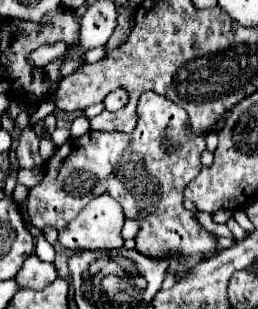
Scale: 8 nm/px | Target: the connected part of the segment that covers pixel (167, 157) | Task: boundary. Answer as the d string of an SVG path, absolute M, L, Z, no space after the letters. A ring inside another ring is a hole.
M143 93L143 97L139 97L137 113L139 113L139 121L131 133L89 131L81 137L69 137L61 147L57 147L53 157L49 157L49 161L43 167L41 183L29 191L27 215L31 223L41 231L45 227L63 229L91 199L107 191L121 205L125 219L135 219L139 223L139 231L135 235L135 249L139 253L143 253L145 257L163 257L163 253L171 253L171 249L175 249L175 253L183 253L183 261L171 261L171 265L167 265L167 273L177 275L177 279L183 279L187 275L187 269L191 269L191 265L199 265L201 261L207 259L207 253L213 255L219 251L215 235L207 233L193 219L193 213L183 207L183 189L201 171L199 157L201 157L201 151L205 149L207 133L201 133L201 135L191 133L187 111L179 109L179 105L175 105L173 101L167 101L167 97L159 93ZM163 137L169 137L169 141L181 143L179 149L173 153L165 153L161 149Z

